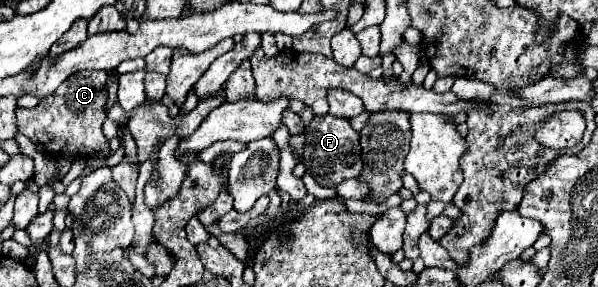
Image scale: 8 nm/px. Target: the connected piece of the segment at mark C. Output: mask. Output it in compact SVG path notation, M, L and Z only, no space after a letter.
M82 71L68 77L52 95L44 97L34 109L18 109L18 131L32 141L42 143L46 153L54 153L62 157L62 153L70 153L70 157L92 157L92 153L110 155L110 143L102 133L102 123L106 119L106 91L108 75L106 71Z

